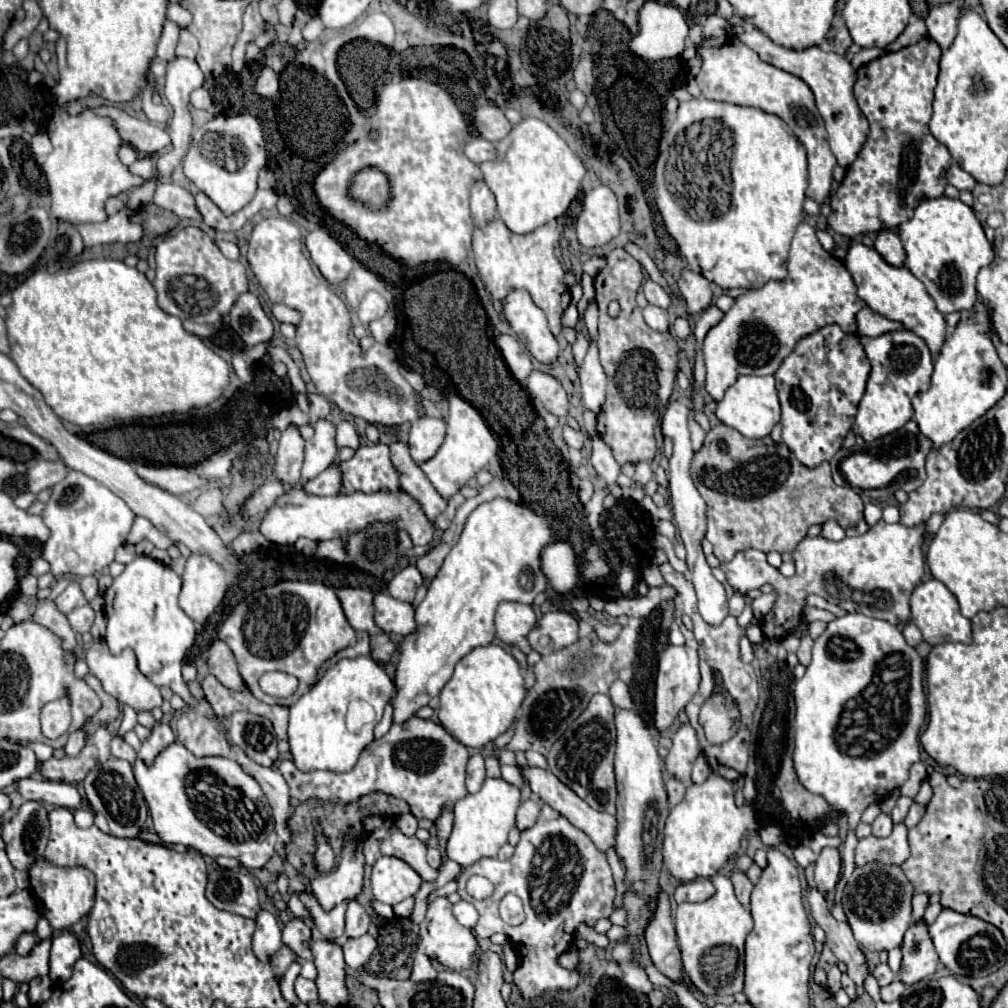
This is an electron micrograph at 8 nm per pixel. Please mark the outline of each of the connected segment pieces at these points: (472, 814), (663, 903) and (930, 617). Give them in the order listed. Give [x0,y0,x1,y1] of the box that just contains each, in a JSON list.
[[446,777,520,867],[644,890,682,981],[910,579,972,645]]

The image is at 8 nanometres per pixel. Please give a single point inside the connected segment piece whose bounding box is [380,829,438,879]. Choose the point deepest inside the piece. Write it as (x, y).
(413, 851)

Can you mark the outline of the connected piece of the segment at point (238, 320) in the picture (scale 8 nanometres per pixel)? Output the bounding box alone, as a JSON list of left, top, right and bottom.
[228,293,272,345]

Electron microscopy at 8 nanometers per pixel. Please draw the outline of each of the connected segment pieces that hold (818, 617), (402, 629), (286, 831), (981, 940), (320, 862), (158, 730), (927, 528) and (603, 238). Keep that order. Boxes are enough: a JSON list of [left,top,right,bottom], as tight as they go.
[[804,607,836,621],[374,593,418,635],[234,747,292,843],[928,909,1006,977],[314,835,334,871],[140,723,174,763],[924,515,942,539],[576,185,620,249]]

